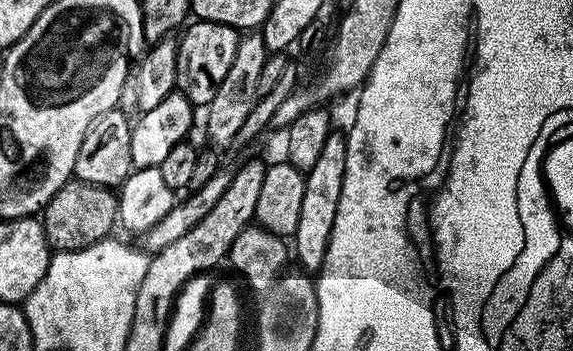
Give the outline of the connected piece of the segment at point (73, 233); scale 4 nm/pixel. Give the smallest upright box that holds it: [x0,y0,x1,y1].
[40,180,118,251]

